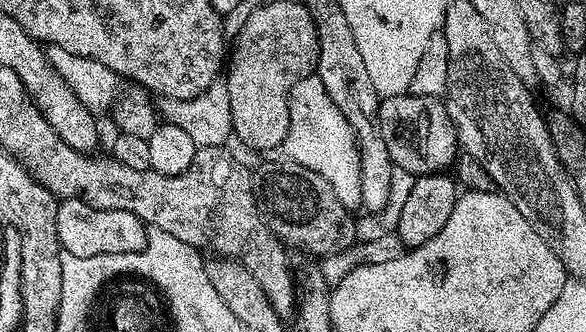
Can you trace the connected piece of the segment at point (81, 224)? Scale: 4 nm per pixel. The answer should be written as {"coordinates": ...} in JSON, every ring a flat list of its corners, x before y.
{"coordinates":[[63,199,58,202,55,229,61,250,75,257,99,257,107,253,135,253,143,250,149,236,147,225,139,217,135,217,135,213,127,213,123,209,99,209,87,205,82,199]]}

